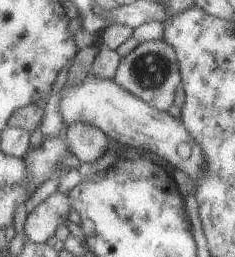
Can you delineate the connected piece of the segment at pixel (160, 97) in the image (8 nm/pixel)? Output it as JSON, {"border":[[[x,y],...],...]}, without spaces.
{"border":[[[164,40],[139,43],[127,56],[120,58],[120,64],[113,79],[126,92],[162,111],[168,111],[174,105],[176,88],[183,85],[176,51]]]}

